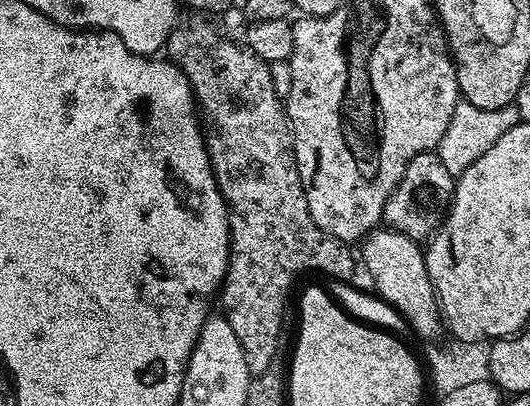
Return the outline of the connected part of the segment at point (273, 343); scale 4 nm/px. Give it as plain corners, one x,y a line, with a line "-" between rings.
187,27
172,34
169,55
185,73
191,90
195,92
195,105
201,116
211,168
221,197
227,202
231,252
227,258
227,276
221,288
221,311
227,316
229,325
233,325
237,341
241,341
245,365
252,376
256,376
265,373
276,362
279,334
283,331
283,306
287,303
295,275
302,271
320,271
326,277
351,277
349,275
354,273
357,259
351,256
352,248
348,244
327,235
313,221
305,201
305,189
297,173
291,122
287,120
284,100
274,91
271,68
261,57
253,54
250,47
239,43
222,39
207,27
199,32

